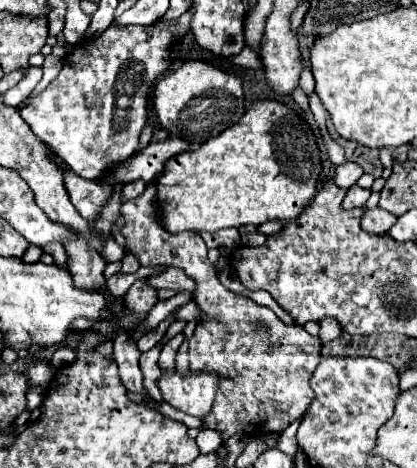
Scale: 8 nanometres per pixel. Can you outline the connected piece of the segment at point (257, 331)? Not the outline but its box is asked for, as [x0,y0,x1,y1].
[120,180,320,438]

